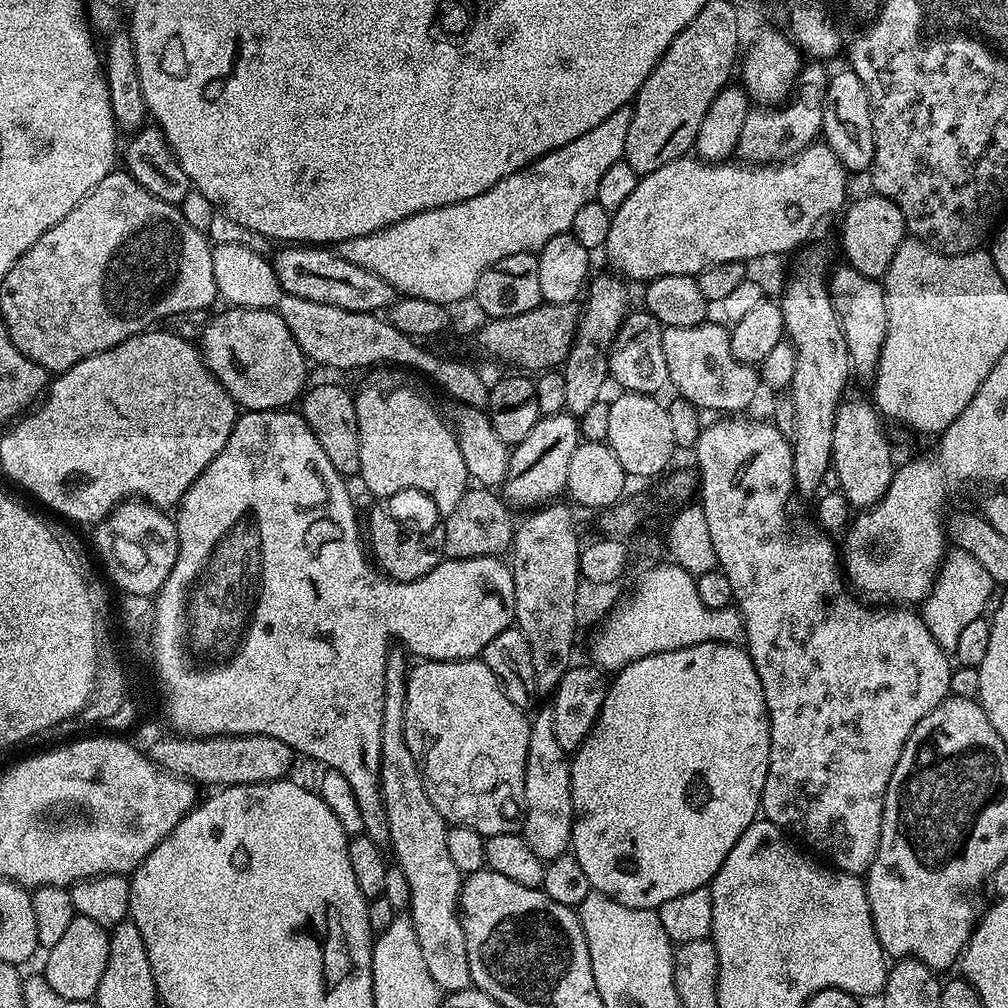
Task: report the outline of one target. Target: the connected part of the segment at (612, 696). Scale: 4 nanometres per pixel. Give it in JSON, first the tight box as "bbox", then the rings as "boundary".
{"bbox":[570,642,770,910],"boundary":[[[713,642],[710,644],[699,644],[698,646],[686,646],[682,650],[670,650],[662,654],[650,654],[646,658],[638,658],[638,662],[630,662],[625,668],[619,669],[611,677],[608,693],[602,702],[602,710],[598,714],[596,724],[590,730],[588,737],[581,742],[580,747],[576,749],[570,763],[572,765],[572,773],[570,774],[570,786],[572,787],[572,839],[570,852],[573,856],[576,856],[579,865],[582,866],[583,873],[586,874],[586,878],[589,879],[591,887],[595,891],[606,894],[611,900],[622,902],[622,906],[657,910],[664,902],[669,901],[670,898],[677,898],[678,895],[687,894],[692,890],[709,887],[713,878],[718,874],[722,862],[726,862],[726,854],[730,854],[730,850],[734,850],[734,842],[738,842],[738,838],[742,838],[744,831],[761,815],[760,799],[762,798],[762,790],[766,786],[766,774],[770,766],[768,707],[766,706],[766,698],[762,694],[762,682],[754,670],[752,660],[748,656],[747,651],[735,644],[718,644]]]}

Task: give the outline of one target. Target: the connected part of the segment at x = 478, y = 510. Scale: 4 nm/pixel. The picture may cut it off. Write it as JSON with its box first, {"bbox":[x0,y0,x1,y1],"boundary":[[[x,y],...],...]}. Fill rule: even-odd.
{"bbox":[443,486,517,560],"boundary":[[[483,486],[469,487],[468,491],[462,494],[458,506],[454,506],[454,510],[450,510],[450,514],[443,517],[445,557],[450,560],[483,556],[503,557],[511,549],[512,539],[516,536],[517,521],[512,520],[512,515],[513,509],[493,489]]]}

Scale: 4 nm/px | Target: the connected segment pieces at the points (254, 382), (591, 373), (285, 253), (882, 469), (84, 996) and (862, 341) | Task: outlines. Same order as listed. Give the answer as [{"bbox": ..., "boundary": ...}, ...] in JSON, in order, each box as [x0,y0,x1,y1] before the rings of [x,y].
[{"bbox":[198,307,310,412],"boundary":[[[229,307],[229,312],[220,312],[209,319],[198,339],[198,347],[204,363],[218,378],[218,382],[241,409],[249,412],[270,412],[284,410],[301,399],[308,380],[310,361],[294,340],[290,328],[279,313],[270,308]]]},{"bbox":[562,274,628,417],"boundary":[[[606,274],[595,279],[593,277],[586,290],[586,302],[583,301],[579,325],[576,327],[575,338],[571,350],[562,365],[565,381],[565,411],[569,415],[579,417],[586,414],[588,407],[601,399],[605,382],[608,382],[608,354],[621,322],[627,316],[628,292],[624,283],[617,275]]]},{"bbox":[272,246,398,313],"boundary":[[[284,246],[272,258],[275,274],[283,293],[304,298],[312,302],[338,306],[339,309],[358,312],[383,313],[398,298],[398,293],[390,282],[346,262],[335,251],[320,246]]]},{"bbox":[831,399,897,509],"boundary":[[[845,399],[836,411],[834,422],[834,446],[832,447],[831,471],[836,472],[838,491],[848,499],[853,509],[873,508],[890,490],[892,475],[897,465],[892,464],[892,448],[884,433],[885,421],[875,403],[868,400]]]},{"bbox":[42,916,110,1000],"boundary":[[[85,916],[74,917],[70,926],[66,926],[66,934],[62,934],[62,939],[46,952],[48,961],[44,964],[42,975],[46,982],[50,982],[54,994],[79,1000],[92,1000],[95,997],[110,954],[109,935],[109,929],[98,926],[98,922],[90,922],[90,918]]]},{"bbox":[830,266,888,377],"boundary":[[[841,266],[830,276],[832,299],[840,310],[842,330],[846,334],[846,346],[850,354],[852,371],[858,377],[875,377],[878,358],[882,354],[882,342],[886,342],[888,311],[884,297],[884,285],[880,280],[858,274],[858,270]]]}]

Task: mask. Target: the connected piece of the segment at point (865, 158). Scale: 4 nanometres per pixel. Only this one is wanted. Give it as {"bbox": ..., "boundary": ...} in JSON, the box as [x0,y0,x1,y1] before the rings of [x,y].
{"bbox":[822,70,874,173],"boundary":[[[850,70],[833,71],[828,77],[828,89],[824,99],[822,114],[824,131],[823,143],[834,150],[834,154],[847,168],[849,173],[867,173],[874,158],[874,126],[872,125],[872,103],[866,94],[866,86],[862,86],[862,78]]]}

